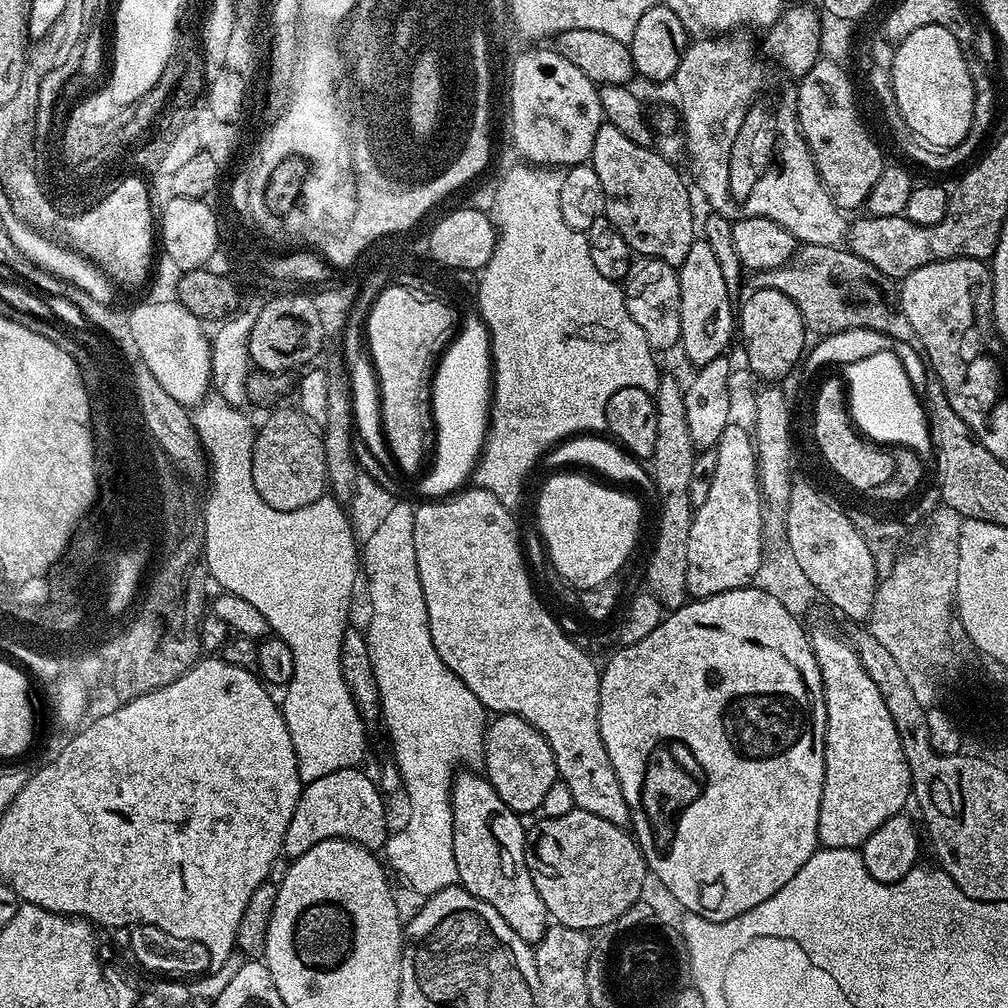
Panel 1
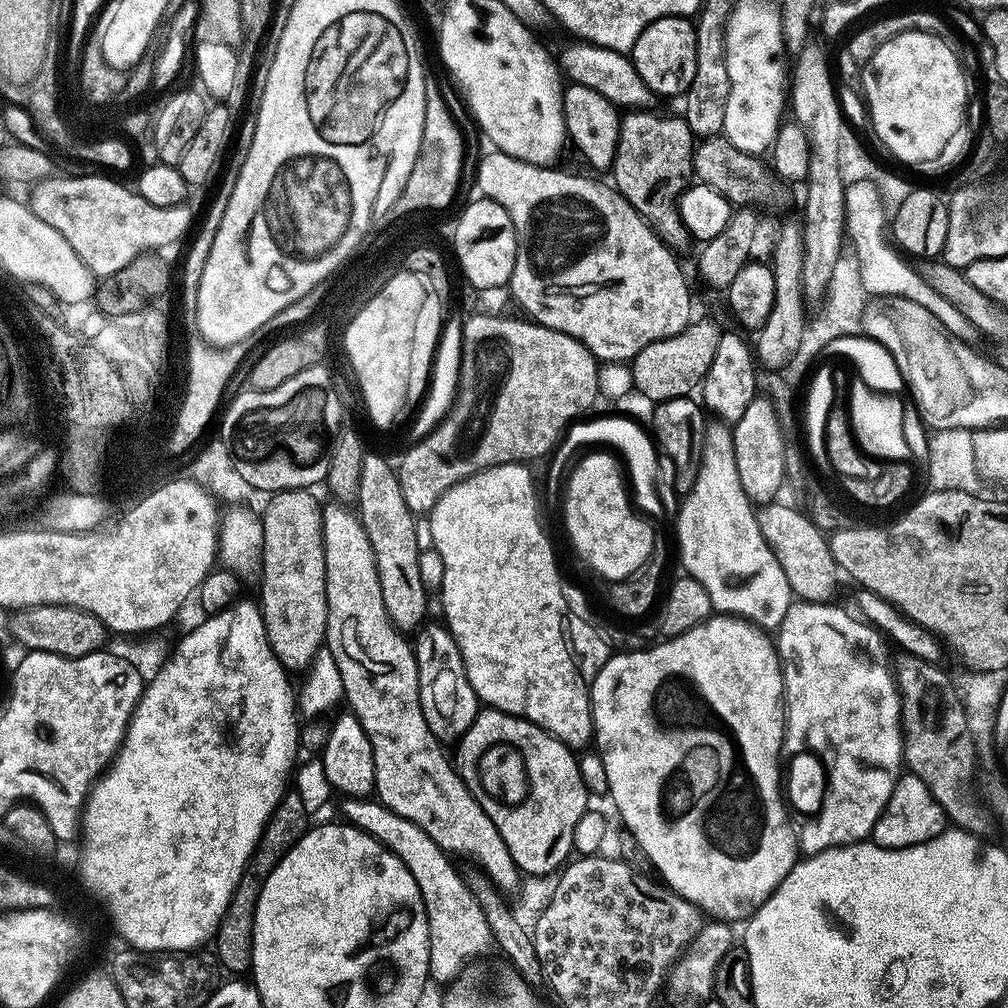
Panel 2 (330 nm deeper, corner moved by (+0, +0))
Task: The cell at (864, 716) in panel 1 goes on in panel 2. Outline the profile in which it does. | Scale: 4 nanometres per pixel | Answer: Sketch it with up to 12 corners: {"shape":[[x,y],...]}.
{"shape":[[765,504],[758,530],[793,597],[826,604],[838,569],[807,511]]}

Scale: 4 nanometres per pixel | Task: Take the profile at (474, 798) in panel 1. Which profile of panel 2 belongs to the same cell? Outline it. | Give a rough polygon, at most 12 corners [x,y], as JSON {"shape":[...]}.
{"shape":[[443,623],[414,651],[426,726],[459,741],[482,705]]}

